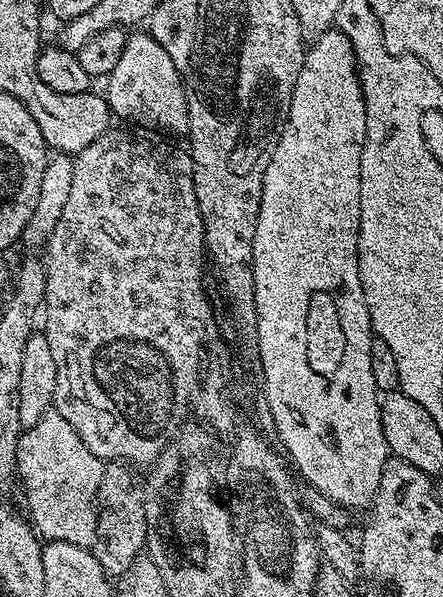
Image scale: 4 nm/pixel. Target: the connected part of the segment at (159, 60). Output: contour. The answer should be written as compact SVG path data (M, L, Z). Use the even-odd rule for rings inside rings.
M132 33L125 44L125 52L121 52L121 60L117 60L117 68L105 79L105 97L112 115L116 119L124 118L124 123L147 132L166 132L168 128L177 128L177 136L188 133L187 128L187 88L184 75L169 60L169 52L151 38L150 33Z

